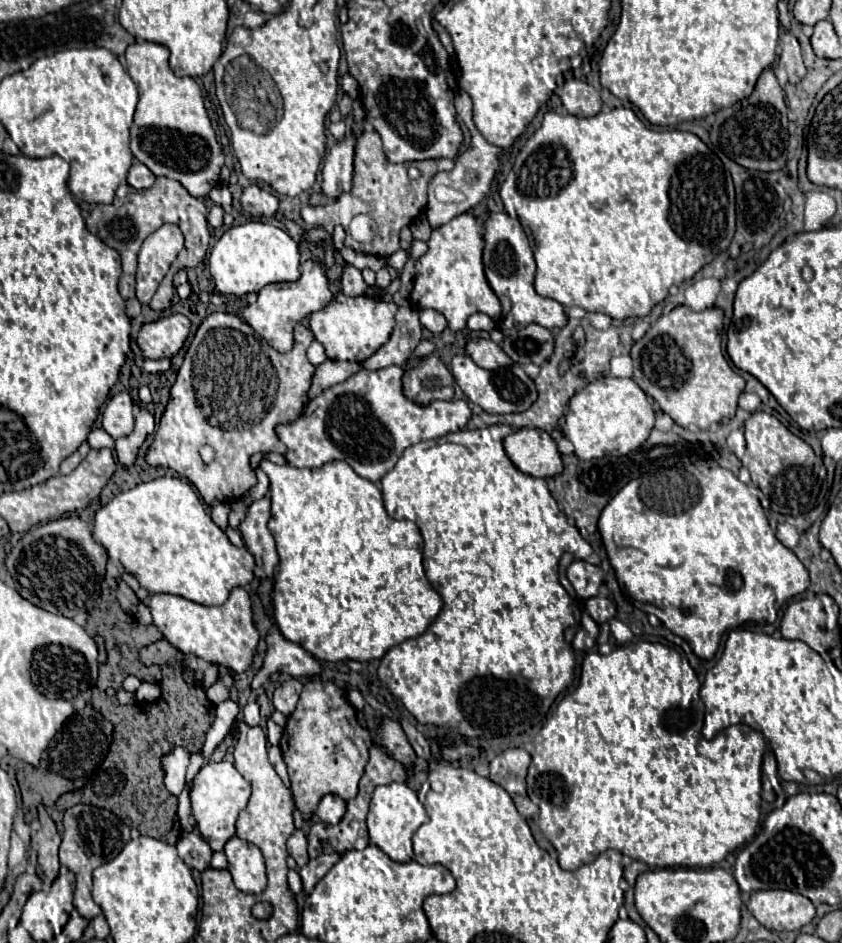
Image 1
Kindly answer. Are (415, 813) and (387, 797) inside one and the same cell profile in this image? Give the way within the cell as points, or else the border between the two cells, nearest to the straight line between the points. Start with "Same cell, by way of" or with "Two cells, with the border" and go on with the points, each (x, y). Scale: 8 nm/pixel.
Same cell, by way of (414, 804), (404, 794)

